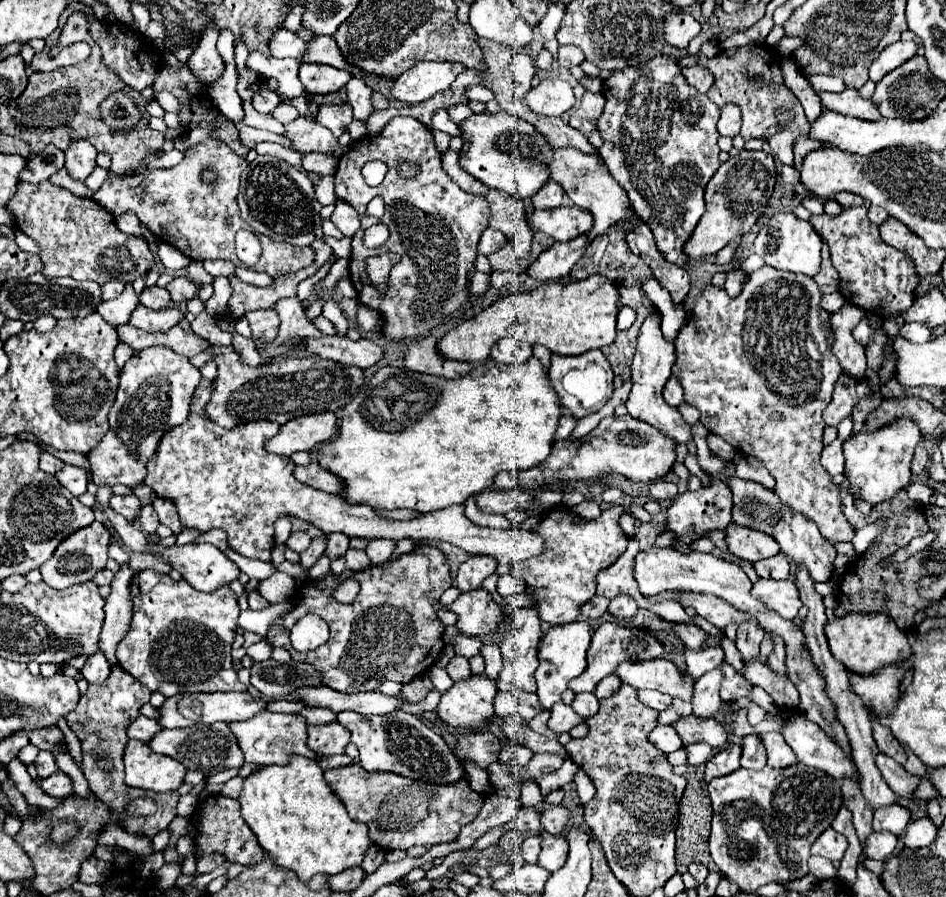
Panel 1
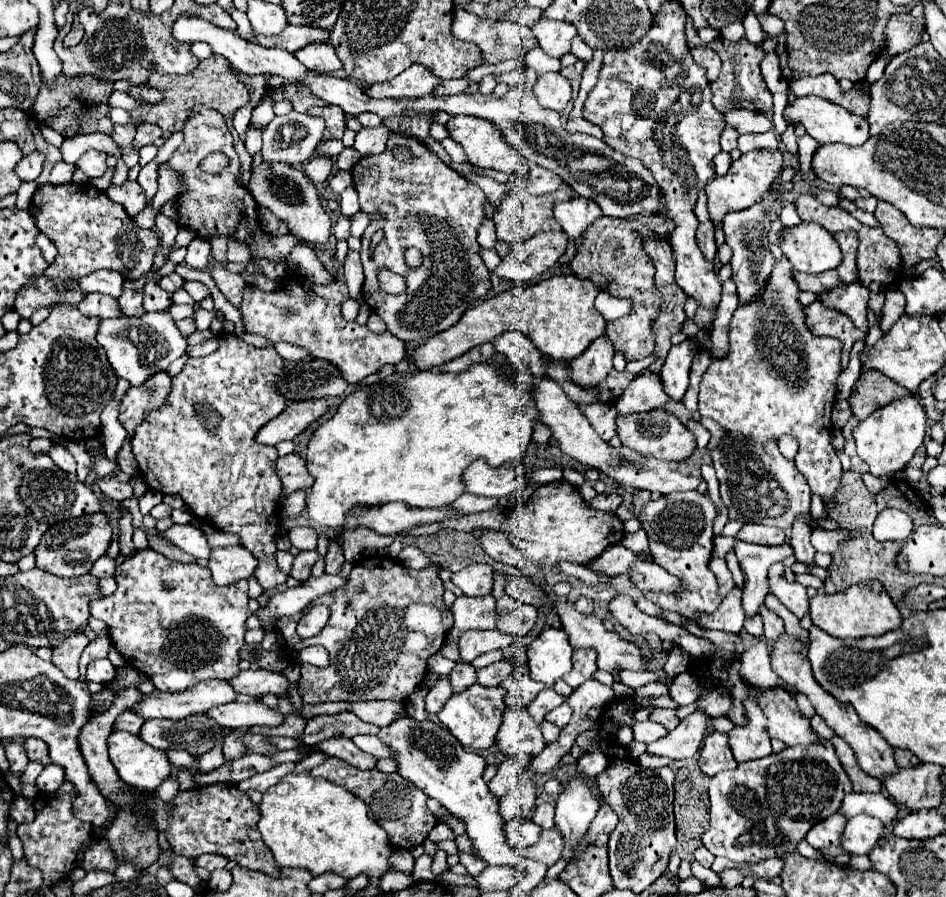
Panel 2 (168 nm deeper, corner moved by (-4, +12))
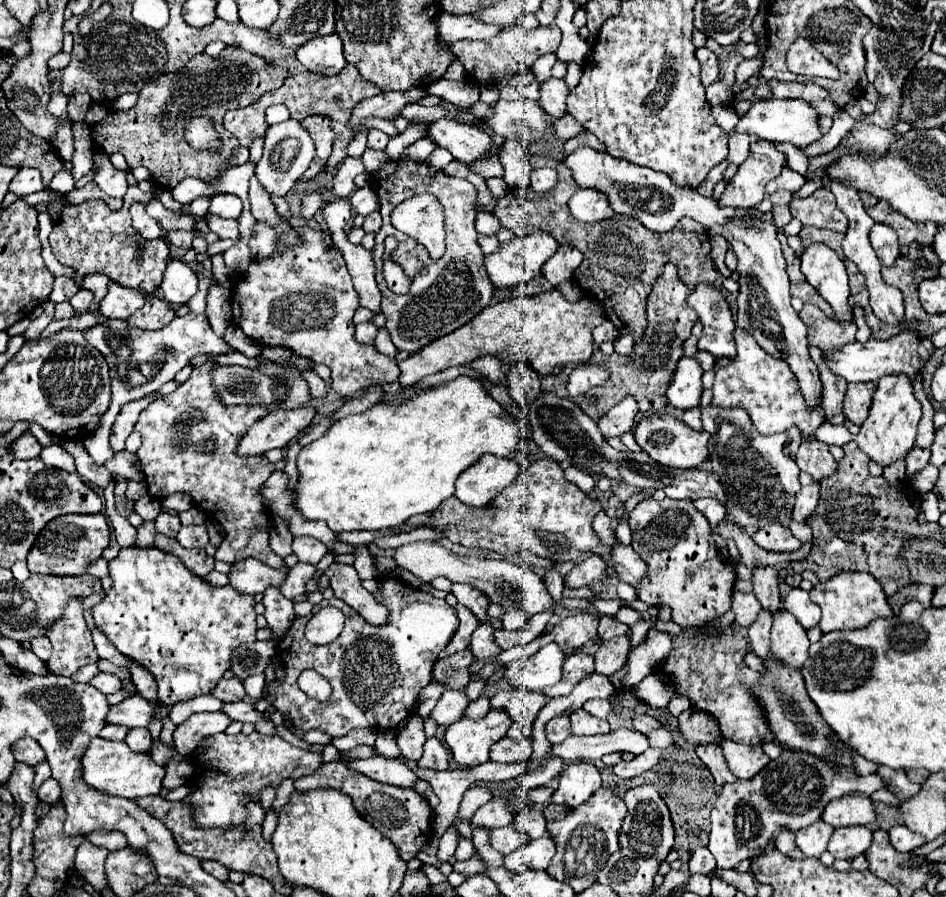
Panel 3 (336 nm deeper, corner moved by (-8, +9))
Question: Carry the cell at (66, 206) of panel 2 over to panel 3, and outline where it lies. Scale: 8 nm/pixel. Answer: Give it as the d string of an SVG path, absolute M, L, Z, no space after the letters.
M137 186L129 187L125 197L123 198L123 206L120 210L110 210L106 206L104 200L86 200L84 204L80 206L66 206L64 208L64 214L62 214L62 220L54 226L54 234L50 234L50 246L52 246L52 252L56 256L56 260L60 264L66 264L70 268L74 268L74 272L78 274L78 278L84 278L86 274L94 274L94 272L100 272L100 274L106 274L112 282L120 284L120 286L126 286L126 288L136 288L136 290L142 290L148 298L156 296L158 288L160 288L160 282L162 282L162 276L164 276L164 270L168 266L168 244L162 240L162 238L156 238L156 240L144 240L134 228L132 228L132 222L130 222L129 207L134 202L147 204L156 199L156 194L162 190L158 189L156 192L142 192Z

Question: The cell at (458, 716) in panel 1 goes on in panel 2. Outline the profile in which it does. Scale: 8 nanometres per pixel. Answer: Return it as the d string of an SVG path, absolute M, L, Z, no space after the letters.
M470 685L462 693L454 693L446 705L438 711L438 719L444 723L444 727L464 745L472 747L476 751L488 749L494 743L494 737L498 733L498 727L502 723L502 711L504 711L504 689L494 687L486 689L484 685Z

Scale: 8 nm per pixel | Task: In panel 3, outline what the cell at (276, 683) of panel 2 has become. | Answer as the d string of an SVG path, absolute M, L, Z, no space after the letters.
M222 678L222 680L216 684L216 688L214 688L212 694L214 694L218 700L222 700L222 702L238 702L238 700L244 700L244 698L246 698L244 684L242 684L238 678L230 678L230 680Z

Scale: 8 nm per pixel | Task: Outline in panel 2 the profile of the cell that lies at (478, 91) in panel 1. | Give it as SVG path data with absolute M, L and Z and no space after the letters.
M465 77L454 80L444 80L438 87L436 87L432 92L432 95L436 97L455 95L464 92L470 83L470 80Z

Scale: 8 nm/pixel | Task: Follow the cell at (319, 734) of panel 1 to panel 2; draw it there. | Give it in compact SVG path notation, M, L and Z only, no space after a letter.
M330 737L330 741L320 741L318 749L358 769L374 769L374 763L376 763L374 757L370 757L368 753L362 753L362 749L358 749L354 741L348 737Z

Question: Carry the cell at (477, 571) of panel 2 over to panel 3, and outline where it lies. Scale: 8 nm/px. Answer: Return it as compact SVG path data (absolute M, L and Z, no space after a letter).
M452 584L452 594L458 598L458 604L472 610L472 614L480 620L480 624L488 620L488 614L486 614L488 598L484 596L484 592L478 592L476 588L466 584Z

